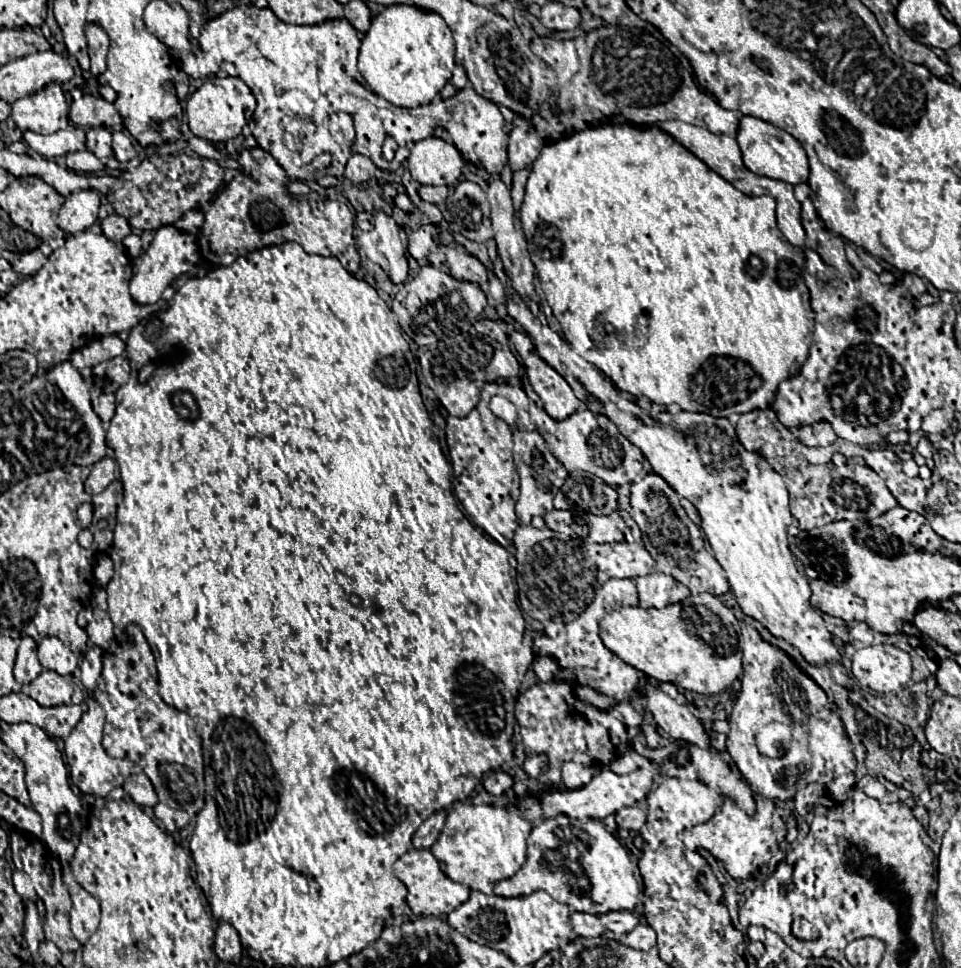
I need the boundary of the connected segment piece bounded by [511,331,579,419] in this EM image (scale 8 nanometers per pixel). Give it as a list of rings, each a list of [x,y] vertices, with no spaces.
[[[513,331],[511,341],[515,343],[515,349],[521,355],[521,361],[533,391],[543,401],[543,409],[549,415],[553,415],[553,419],[569,417],[579,407],[577,397],[573,395],[573,389],[569,387],[569,383],[547,361],[543,361],[535,353],[533,341],[527,333]]]

